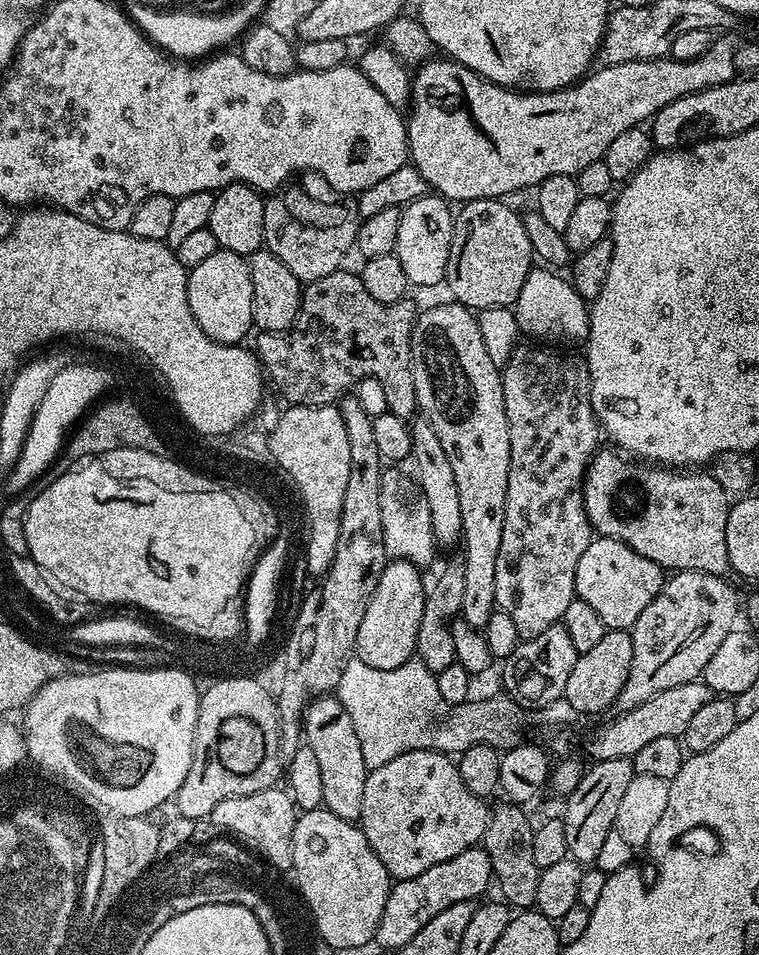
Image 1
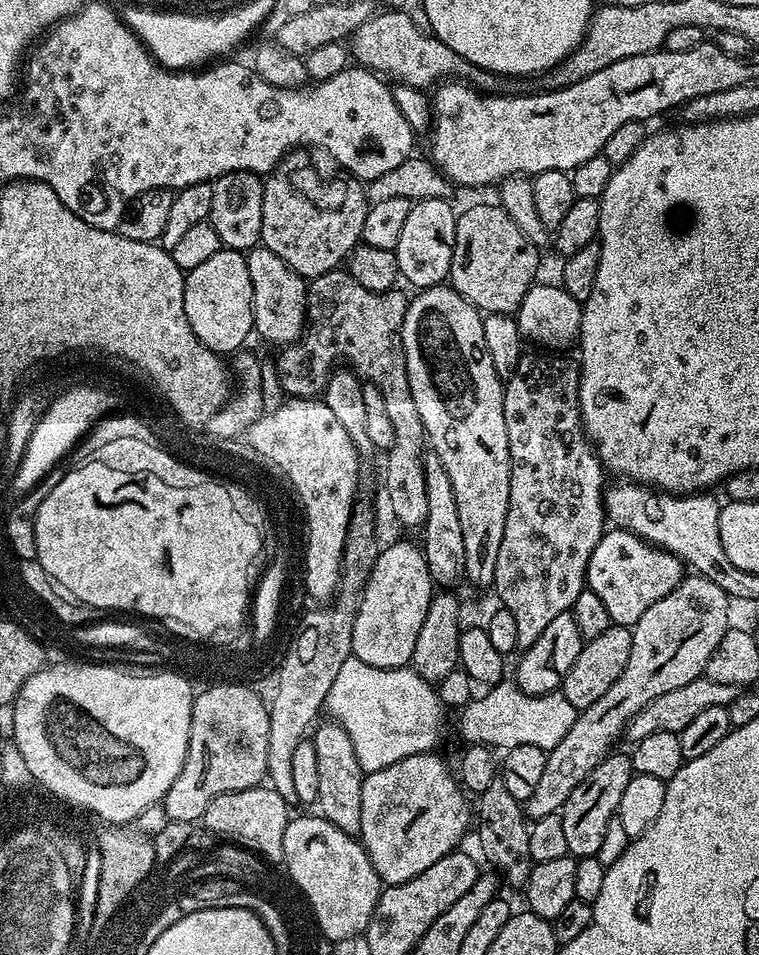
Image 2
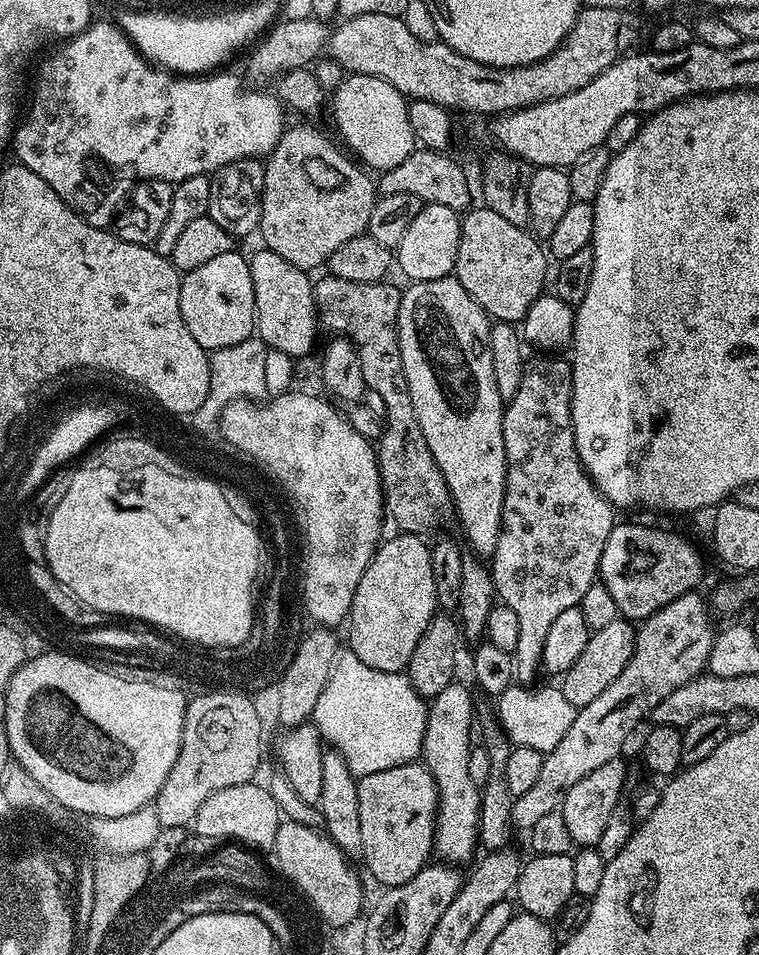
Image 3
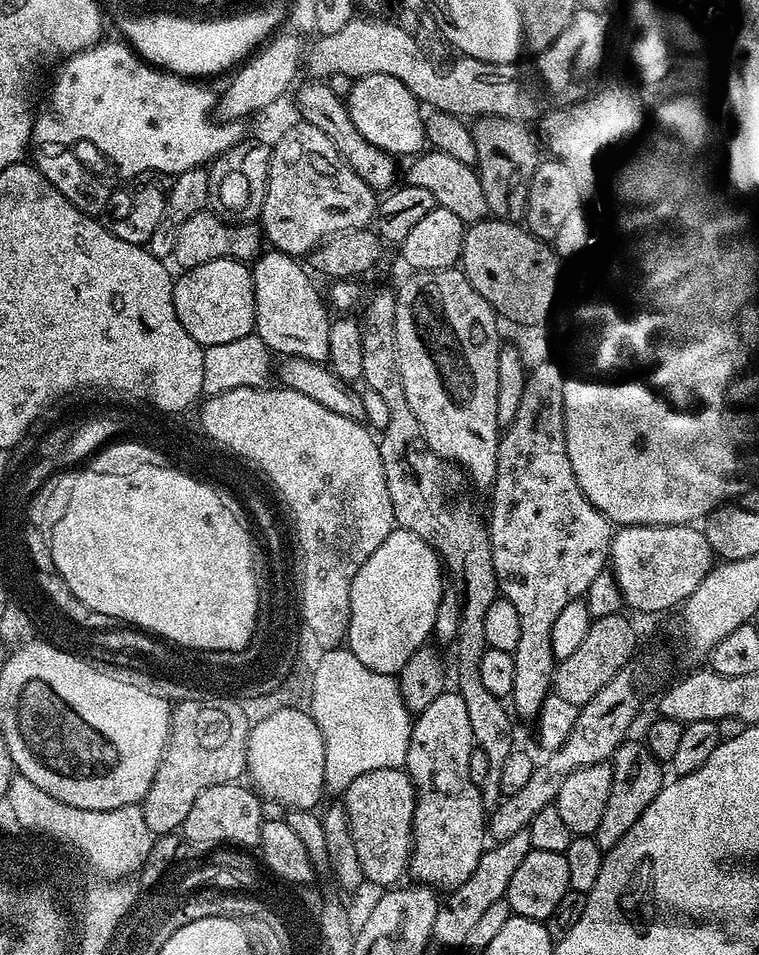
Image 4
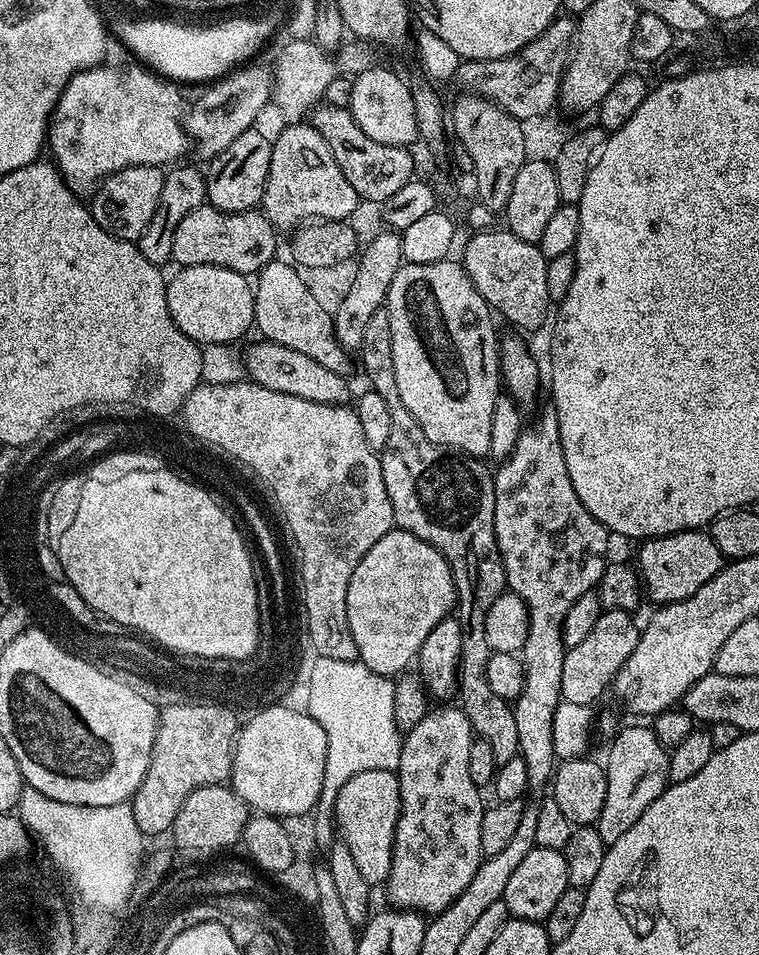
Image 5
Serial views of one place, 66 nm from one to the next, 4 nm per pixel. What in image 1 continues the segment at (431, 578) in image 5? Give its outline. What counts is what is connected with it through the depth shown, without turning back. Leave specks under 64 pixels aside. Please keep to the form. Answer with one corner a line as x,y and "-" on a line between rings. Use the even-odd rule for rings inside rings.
398,559
385,564
381,570
357,634
355,655
366,662
366,666
378,670
394,670
413,659
426,595
426,580
424,584
420,572
417,565

